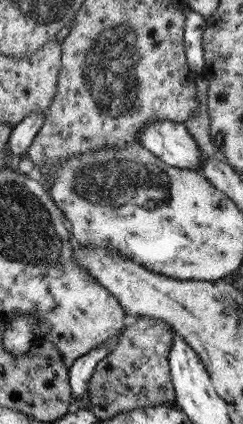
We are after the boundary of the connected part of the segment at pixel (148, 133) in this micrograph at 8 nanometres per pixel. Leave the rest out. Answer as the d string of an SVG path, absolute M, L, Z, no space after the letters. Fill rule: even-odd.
M180 122L144 123L138 133L138 143L170 167L200 172L202 151Z

